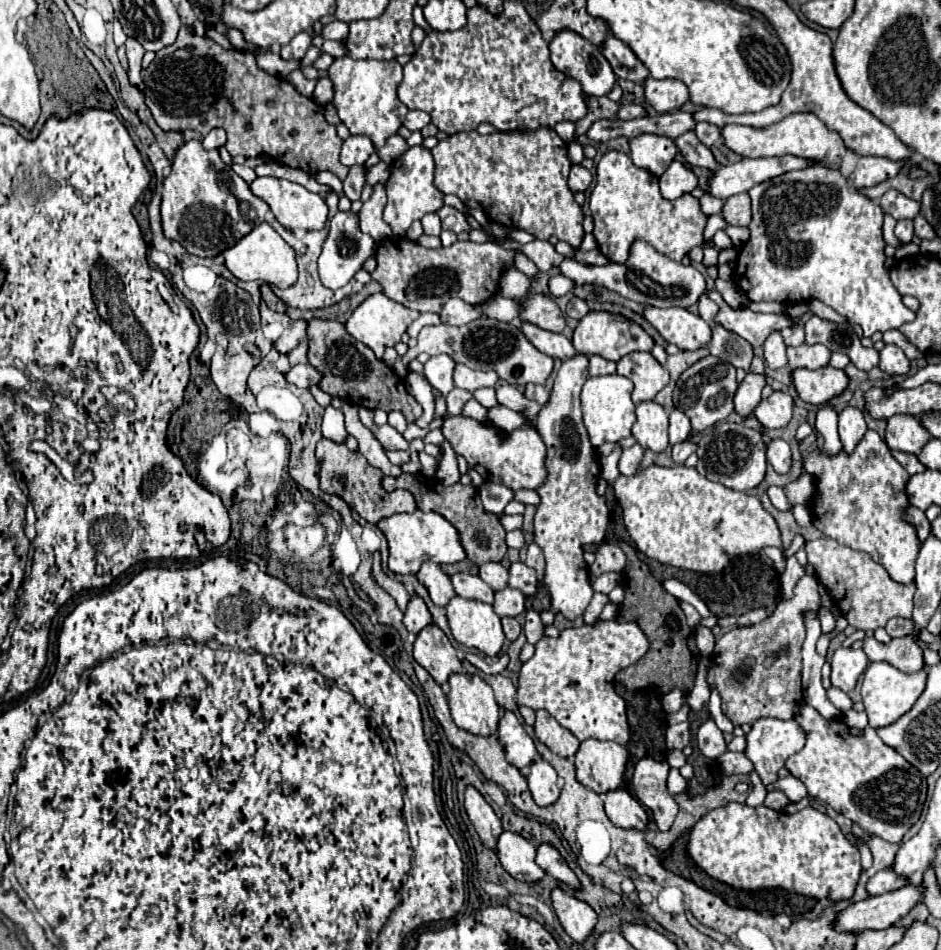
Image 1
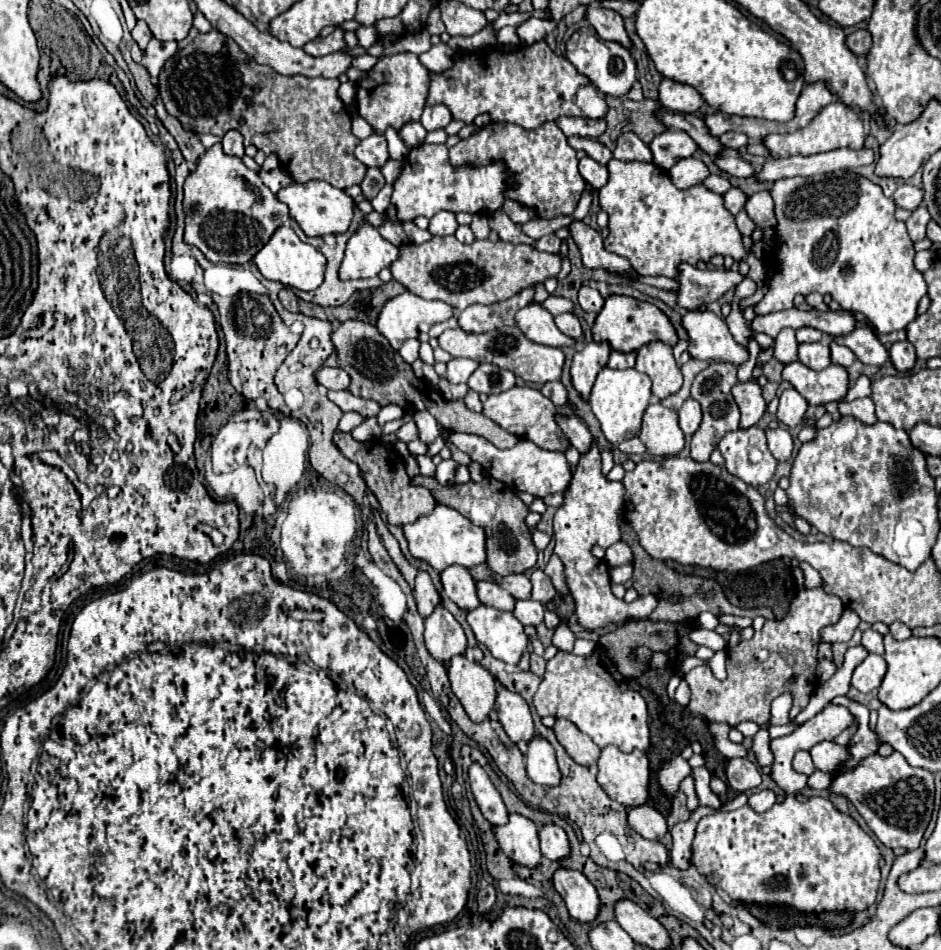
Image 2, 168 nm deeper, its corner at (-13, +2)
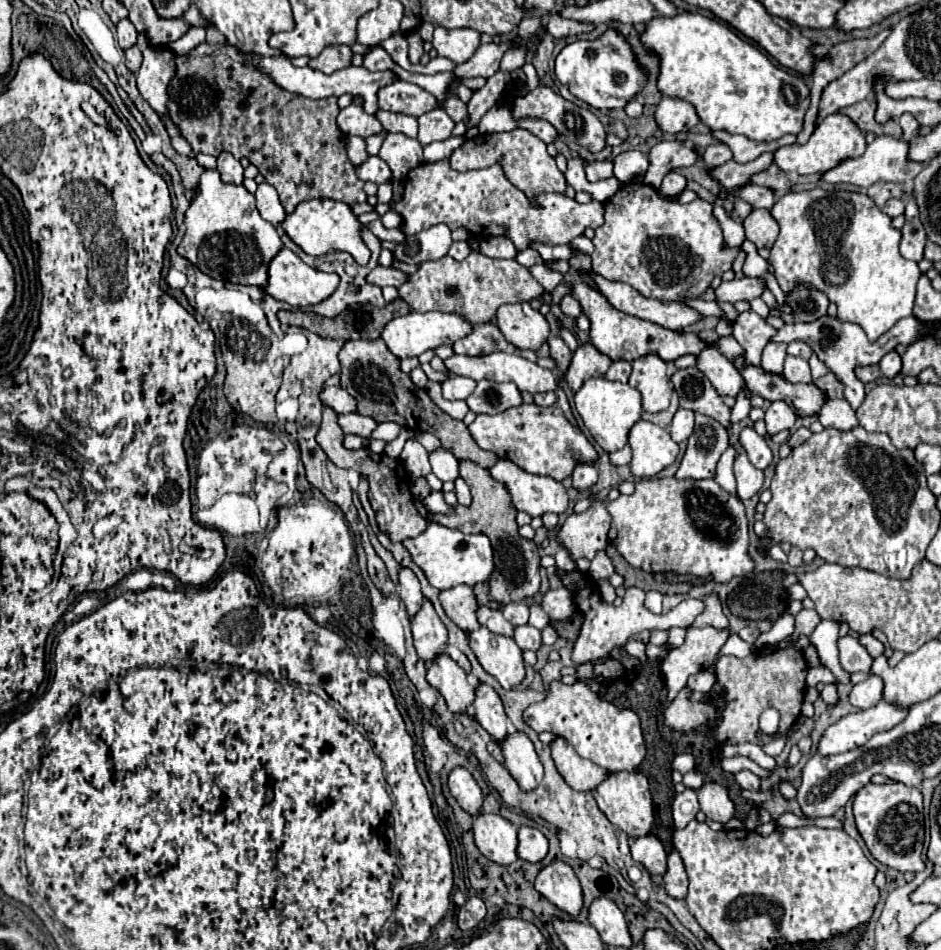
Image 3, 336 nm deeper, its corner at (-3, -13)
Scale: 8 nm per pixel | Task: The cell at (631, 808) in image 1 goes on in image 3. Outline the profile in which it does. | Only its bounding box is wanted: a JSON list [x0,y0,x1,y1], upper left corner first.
[630,835,666,875]

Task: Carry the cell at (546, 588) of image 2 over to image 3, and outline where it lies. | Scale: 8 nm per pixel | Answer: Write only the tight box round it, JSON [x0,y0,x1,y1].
[528,603,550,629]

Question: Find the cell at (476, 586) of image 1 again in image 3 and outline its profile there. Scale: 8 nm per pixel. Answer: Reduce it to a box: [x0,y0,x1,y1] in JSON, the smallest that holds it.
[478,607,514,637]

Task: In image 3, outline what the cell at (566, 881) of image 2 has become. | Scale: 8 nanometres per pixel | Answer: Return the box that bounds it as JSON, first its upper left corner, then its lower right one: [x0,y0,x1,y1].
[536,861,582,917]

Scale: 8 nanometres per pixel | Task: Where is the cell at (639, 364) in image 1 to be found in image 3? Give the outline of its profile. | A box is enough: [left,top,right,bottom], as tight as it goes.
[630,355,670,413]

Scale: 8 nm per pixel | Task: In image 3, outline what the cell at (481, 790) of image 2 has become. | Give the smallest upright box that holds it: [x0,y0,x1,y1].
[448,767,482,817]

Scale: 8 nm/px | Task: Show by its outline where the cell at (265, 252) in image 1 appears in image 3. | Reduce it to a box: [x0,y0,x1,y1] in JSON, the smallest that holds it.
[264,249,340,307]

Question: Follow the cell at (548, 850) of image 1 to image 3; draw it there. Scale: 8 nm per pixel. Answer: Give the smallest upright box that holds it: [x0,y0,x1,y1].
[518,827,548,863]

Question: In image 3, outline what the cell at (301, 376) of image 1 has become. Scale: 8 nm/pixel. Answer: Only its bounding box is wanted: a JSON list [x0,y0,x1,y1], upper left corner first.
[322,387,356,413]

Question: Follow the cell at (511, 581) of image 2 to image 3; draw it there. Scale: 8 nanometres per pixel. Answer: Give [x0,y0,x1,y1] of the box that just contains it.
[502,601,530,627]

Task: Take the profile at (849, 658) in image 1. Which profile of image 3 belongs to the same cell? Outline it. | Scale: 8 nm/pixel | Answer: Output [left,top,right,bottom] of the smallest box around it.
[850,675,884,709]

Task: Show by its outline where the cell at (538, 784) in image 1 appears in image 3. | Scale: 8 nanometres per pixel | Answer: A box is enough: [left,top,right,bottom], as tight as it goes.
[500,731,544,791]

